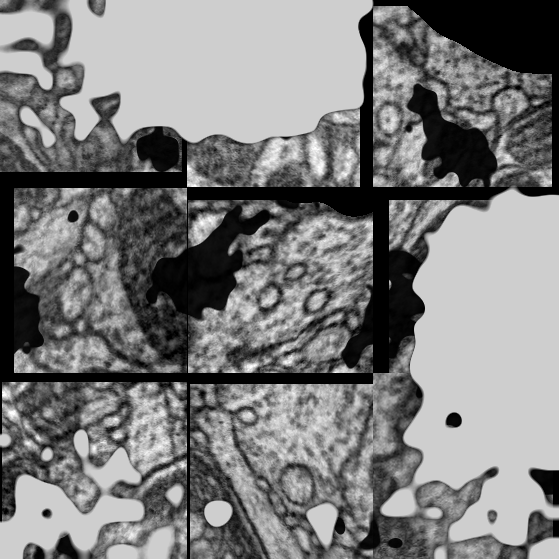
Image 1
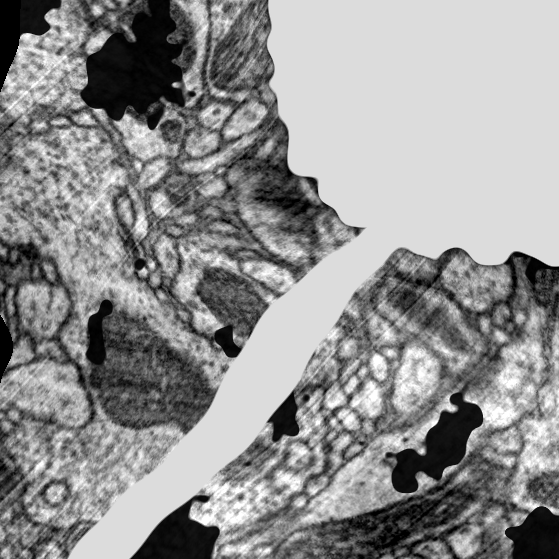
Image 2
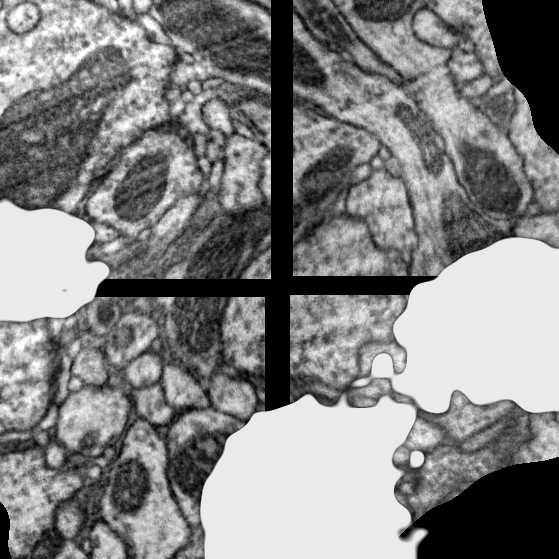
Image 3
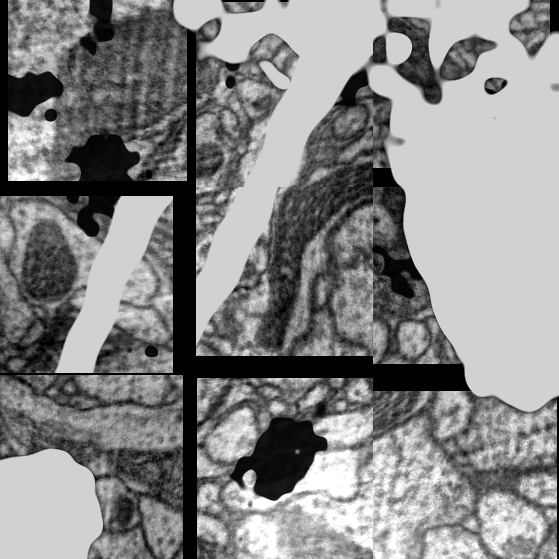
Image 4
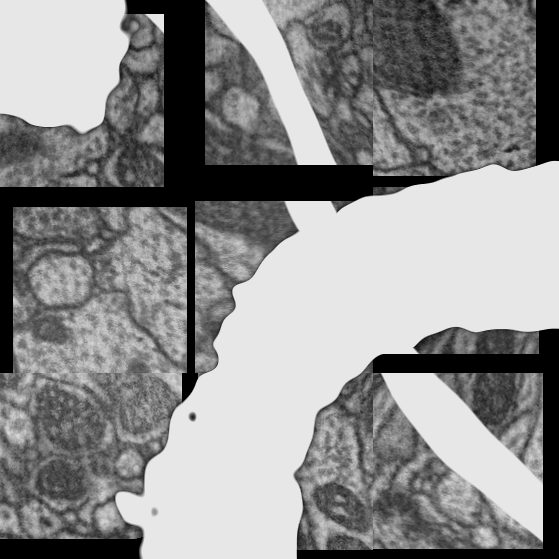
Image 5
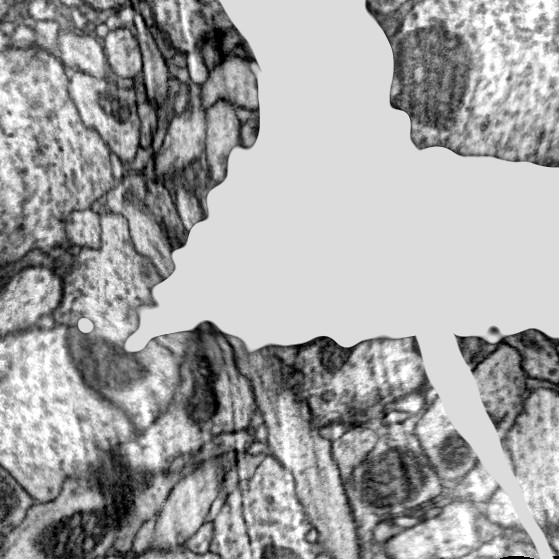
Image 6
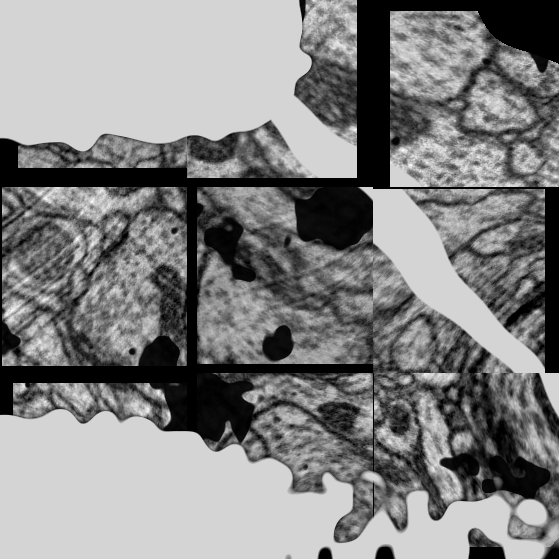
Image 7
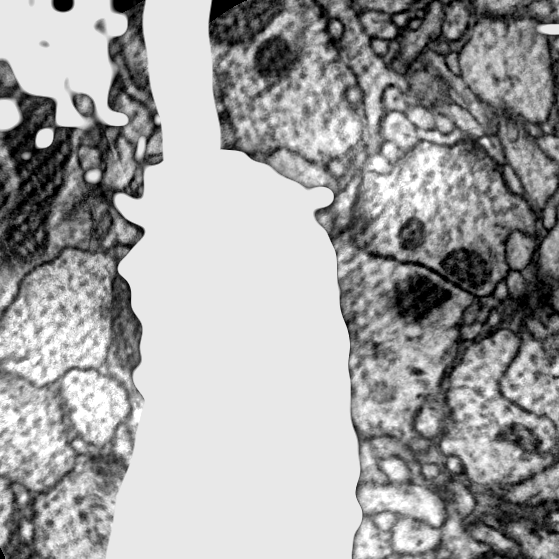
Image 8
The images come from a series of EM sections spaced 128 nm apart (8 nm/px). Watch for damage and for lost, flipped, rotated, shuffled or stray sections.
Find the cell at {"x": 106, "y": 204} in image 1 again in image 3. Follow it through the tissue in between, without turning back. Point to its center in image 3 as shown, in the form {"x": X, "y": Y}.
{"x": 152, "y": 402}

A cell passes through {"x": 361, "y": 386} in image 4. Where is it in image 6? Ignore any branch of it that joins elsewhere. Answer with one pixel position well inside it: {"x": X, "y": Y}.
{"x": 41, "y": 10}

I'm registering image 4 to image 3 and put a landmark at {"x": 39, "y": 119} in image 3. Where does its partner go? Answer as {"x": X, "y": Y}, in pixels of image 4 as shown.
{"x": 84, "y": 82}

